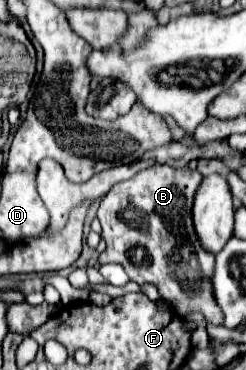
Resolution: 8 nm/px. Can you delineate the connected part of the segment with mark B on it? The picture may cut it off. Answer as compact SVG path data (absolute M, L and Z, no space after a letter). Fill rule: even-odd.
M156 165L136 173L130 181L114 185L98 207L98 221L106 241L106 249L100 253L98 261L100 265L122 265L128 277L140 285L156 285L160 297L170 301L172 309L182 319L200 311L208 323L222 325L224 313L216 307L212 295L214 255L202 249L192 225L192 201L200 181L202 175L198 171ZM136 211L144 215L146 229L136 229L132 219Z

